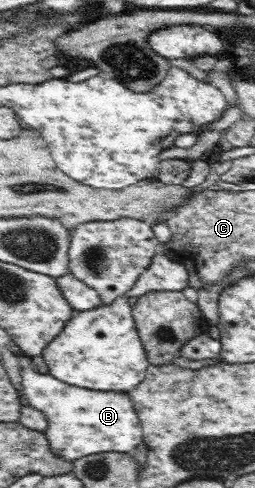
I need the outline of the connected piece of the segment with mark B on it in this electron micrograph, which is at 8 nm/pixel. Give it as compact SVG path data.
M31 358L20 359L21 390L28 405L44 412L48 419L49 447L57 458L66 462L77 458L98 454L100 452L132 453L136 446L143 442L143 432L130 396L124 392L93 391L92 389L75 387L50 373L42 374L30 367Z

